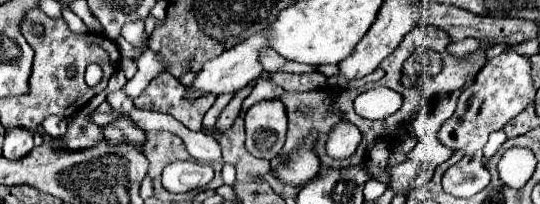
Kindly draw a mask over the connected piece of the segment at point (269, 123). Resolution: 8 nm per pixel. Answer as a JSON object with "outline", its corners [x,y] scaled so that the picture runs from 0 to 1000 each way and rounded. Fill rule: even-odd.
{"outline":[[[481,490],[456,559],[456,735],[478,775],[504,784],[526,716],[530,529],[522,490]]]}

